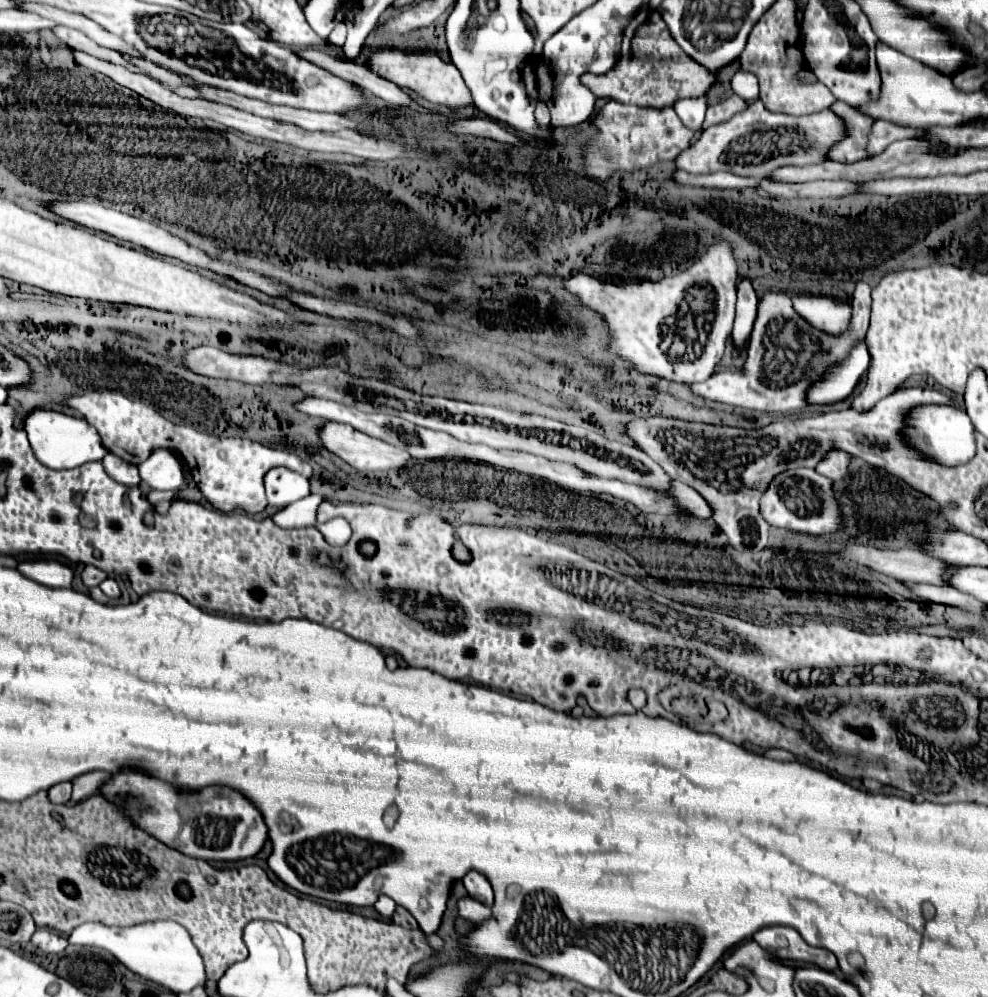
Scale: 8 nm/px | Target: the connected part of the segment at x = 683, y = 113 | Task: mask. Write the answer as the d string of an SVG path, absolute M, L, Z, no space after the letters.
M707 94L699 98L681 98L679 102L673 104L677 116L685 122L687 128L699 132L701 124L705 120L705 110L707 110Z

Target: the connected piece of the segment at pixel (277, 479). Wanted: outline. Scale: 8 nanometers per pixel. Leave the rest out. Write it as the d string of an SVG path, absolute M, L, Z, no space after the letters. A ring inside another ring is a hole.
M283 466L271 468L265 474L263 482L265 482L267 500L275 508L283 508L309 494L309 480Z

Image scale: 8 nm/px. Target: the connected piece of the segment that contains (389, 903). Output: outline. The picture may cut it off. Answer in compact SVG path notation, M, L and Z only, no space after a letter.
M379 898L379 902L375 904L375 910L377 910L381 916L391 918L393 912L395 912L395 906L397 906L397 904L395 904L391 898Z

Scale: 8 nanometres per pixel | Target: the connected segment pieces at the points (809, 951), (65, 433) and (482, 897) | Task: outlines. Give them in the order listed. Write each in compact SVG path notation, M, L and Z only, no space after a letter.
M771 926L761 928L755 932L753 940L767 950L769 954L777 956L779 960L793 960L793 962L809 962L825 970L837 968L837 958L829 950L813 948L803 942L801 934L789 926Z
M33 410L25 420L25 432L29 436L31 448L35 452L35 458L53 470L65 470L65 468L77 468L85 462L103 460L107 450L101 444L101 438L97 430L87 424L83 418L73 418L61 412L49 412L49 410Z
M475 870L467 872L467 876L463 878L463 884L465 884L465 888L467 888L471 898L483 902L485 906L493 906L491 884L489 884L489 880L481 872L475 872Z

